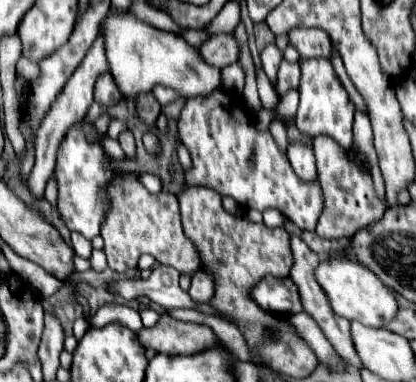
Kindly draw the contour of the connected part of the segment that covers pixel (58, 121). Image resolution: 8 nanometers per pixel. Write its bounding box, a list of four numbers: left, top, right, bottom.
[29,36,109,196]

